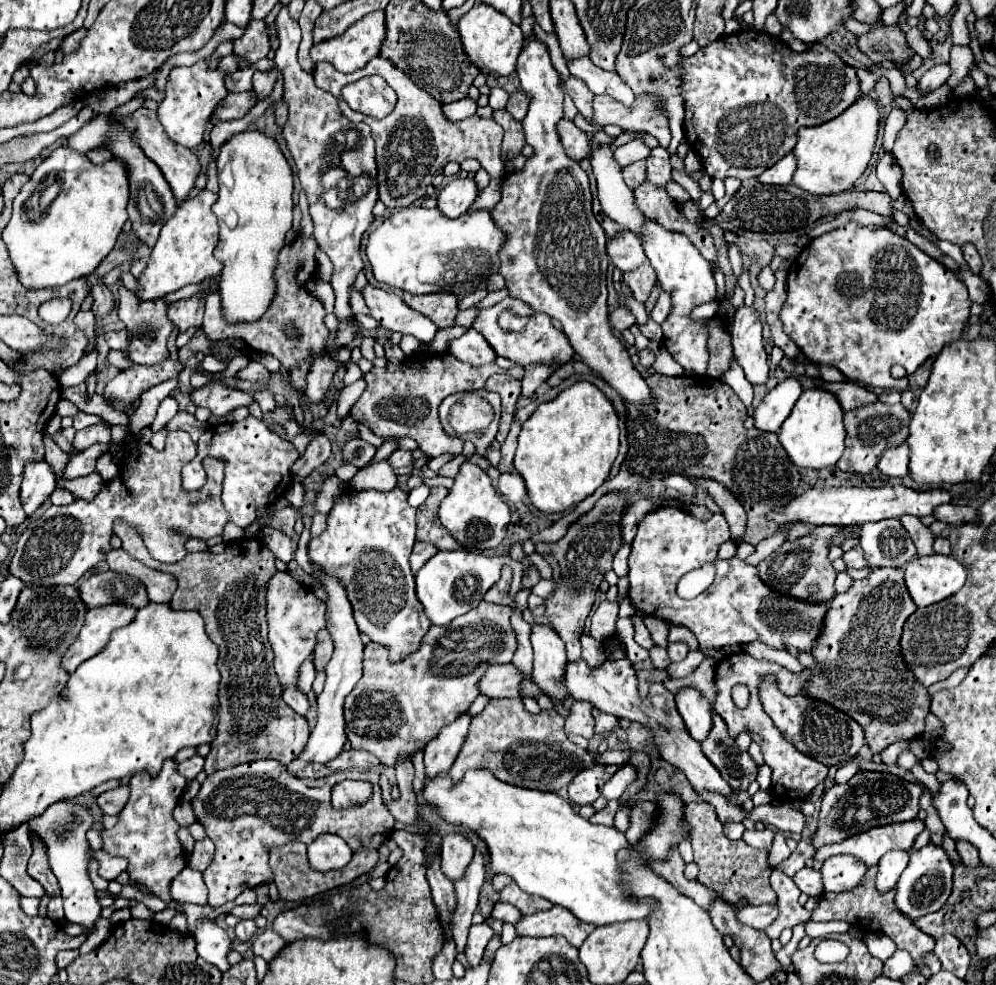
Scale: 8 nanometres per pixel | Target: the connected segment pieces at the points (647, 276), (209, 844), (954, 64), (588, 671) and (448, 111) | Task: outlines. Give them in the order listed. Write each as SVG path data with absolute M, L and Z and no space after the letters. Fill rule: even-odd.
M645 263L645 267L639 267L637 271L623 273L623 281L633 291L633 297L639 303L645 303L649 299L649 295L651 295L651 289L653 289L653 285L657 281L657 275L655 275L653 267L649 263Z
M205 837L203 841L197 841L189 859L189 867L195 871L205 871L213 861L213 853L215 853L215 843L209 837Z
M953 45L951 49L951 61L949 61L949 67L951 67L951 75L947 79L947 87L953 91L961 81L963 77L969 75L969 69L971 69L971 63L975 61L973 53L969 47L959 47L959 45Z
M619 659L619 661L605 661L601 667L595 667L595 671L583 661L571 661L565 665L565 677L563 677L563 685L567 687L569 695L577 701L591 701L599 711L615 715L617 719L629 719L629 721L641 721L643 725L651 727L653 737L657 739L659 745L659 753L661 757L675 765L677 769L681 769L687 779L691 781L691 785L695 787L695 791L703 793L719 793L723 795L727 801L737 803L737 793L729 787L729 783L721 777L721 773L709 763L709 759L703 755L699 743L689 735L685 721L681 719L677 707L675 707L675 695L671 691L665 689L663 683L653 683L649 689L649 697L639 699L637 695L637 675L633 665L629 663L629 659Z
M465 97L457 103L443 105L443 111L445 111L445 117L449 117L449 121L461 121L461 119L467 119L467 117L475 115L477 103L471 97Z

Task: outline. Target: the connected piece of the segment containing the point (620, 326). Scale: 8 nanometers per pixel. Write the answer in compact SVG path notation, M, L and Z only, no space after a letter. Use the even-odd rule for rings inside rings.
M617 307L609 313L609 325L617 331L623 331L623 329L629 329L631 325L635 325L635 315L629 311L629 309L623 309L623 307Z

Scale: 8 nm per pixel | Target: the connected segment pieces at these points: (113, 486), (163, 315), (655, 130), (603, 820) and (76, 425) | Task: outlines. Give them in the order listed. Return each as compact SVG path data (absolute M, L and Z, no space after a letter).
M171 431L163 451L155 451L149 443L127 435L123 457L117 463L119 475L105 481L93 501L75 499L71 505L49 505L19 537L9 573L19 577L25 585L75 585L89 569L107 557L115 533L113 523L119 519L139 531L153 559L163 563L181 561L187 555L183 547L187 537L207 541L209 537L221 535L223 525L229 521L221 503L225 468L222 460L213 457L203 460L207 481L198 491L187 493L181 487L181 467L189 463L195 453L197 445L185 431Z
M119 287L119 319L127 325L127 333L129 333L129 359L133 363L141 363L141 365L157 365L163 363L165 359L169 359L169 351L167 351L167 337L171 333L171 321L167 317L167 305L163 299L155 299L155 301L139 301L135 297L133 291L129 291L127 287Z
M607 95L595 97L591 123L597 127L617 125L625 131L645 131L653 135L661 143L661 147L667 147L671 139L667 119L665 115L661 115L661 111L657 111L653 99L637 97L633 107L625 107L615 99L609 99Z
M610 800L607 807L605 807L603 811L597 811L595 815L591 815L591 817L589 817L589 821L591 821L591 823L595 823L595 825L607 825L607 827L611 827L611 825L613 825L613 817L615 816L618 808L618 800Z
M77 411L77 415L73 415L73 429L85 429L89 425L95 425L95 423L103 423L103 419L99 415L87 415L83 411Z

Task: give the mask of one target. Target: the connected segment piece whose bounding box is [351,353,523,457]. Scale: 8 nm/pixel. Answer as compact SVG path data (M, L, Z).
M419 353L409 357L409 365L401 361L399 365L387 363L387 367L379 369L373 367L369 373L365 373L367 389L359 397L359 401L353 405L351 415L357 423L363 423L369 427L377 437L409 437L419 443L419 449L429 455L437 457L441 453L459 455L463 449L461 439L453 439L441 431L437 407L441 405L441 399L445 399L451 393L459 391L473 391L483 389L485 381L495 373L509 373L515 379L523 379L523 367L513 369L501 369L497 365L485 365L485 367L473 367L467 363L461 363L459 359L453 359L451 353Z

